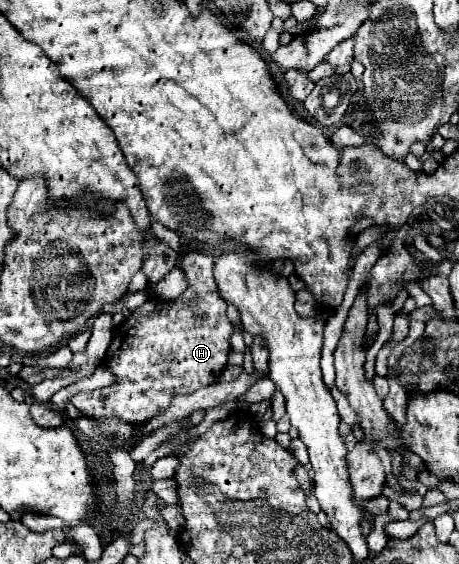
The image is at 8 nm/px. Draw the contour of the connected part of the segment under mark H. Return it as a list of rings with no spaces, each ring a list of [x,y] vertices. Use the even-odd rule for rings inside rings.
[[[185,253],[179,265],[189,281],[187,291],[175,301],[151,299],[115,327],[115,335],[105,355],[105,365],[115,373],[117,383],[75,395],[71,403],[79,411],[89,417],[115,415],[129,423],[141,423],[165,409],[173,393],[193,393],[221,377],[231,351],[229,335],[233,333],[233,325],[225,315],[227,301],[215,287],[213,263],[215,259],[211,253]],[[189,299],[197,299],[197,305],[187,307],[185,301]],[[197,313],[203,313],[205,319],[197,321]]]

